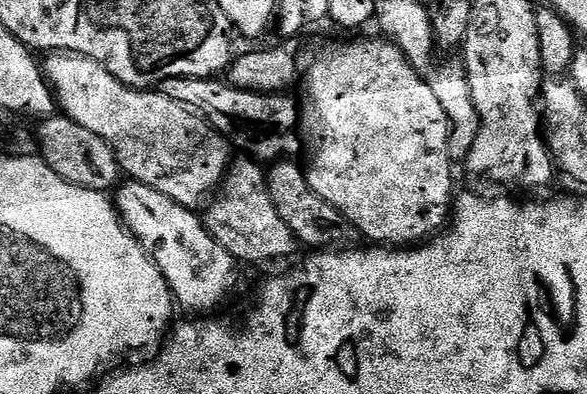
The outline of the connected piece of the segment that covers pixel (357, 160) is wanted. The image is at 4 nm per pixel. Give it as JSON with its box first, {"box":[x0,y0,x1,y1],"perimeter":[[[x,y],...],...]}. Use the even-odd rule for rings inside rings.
{"box":[301,40,453,248],"perimeter":[[[378,40],[379,42],[343,42],[332,50],[327,50],[311,67],[306,67],[303,82],[303,100],[301,99],[301,122],[311,133],[315,141],[315,147],[311,150],[311,163],[306,163],[305,173],[309,180],[309,188],[321,196],[345,219],[352,227],[355,226],[368,238],[368,243],[378,244],[383,248],[410,248],[416,244],[422,244],[438,235],[448,225],[449,211],[453,206],[453,194],[451,198],[451,169],[453,163],[449,152],[451,134],[451,120],[441,108],[433,88],[411,66],[392,41]]]}

